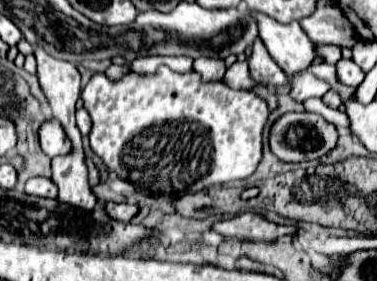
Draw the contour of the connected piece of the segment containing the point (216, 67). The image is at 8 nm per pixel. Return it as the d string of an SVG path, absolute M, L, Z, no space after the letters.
M197 58L193 62L193 70L203 76L203 80L221 80L225 74L223 58Z

